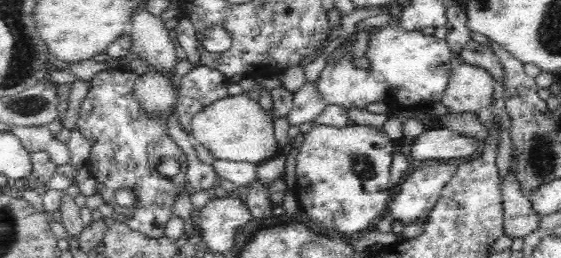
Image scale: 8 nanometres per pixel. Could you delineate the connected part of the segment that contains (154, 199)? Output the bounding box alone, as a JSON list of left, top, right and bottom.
[76,67,187,239]

